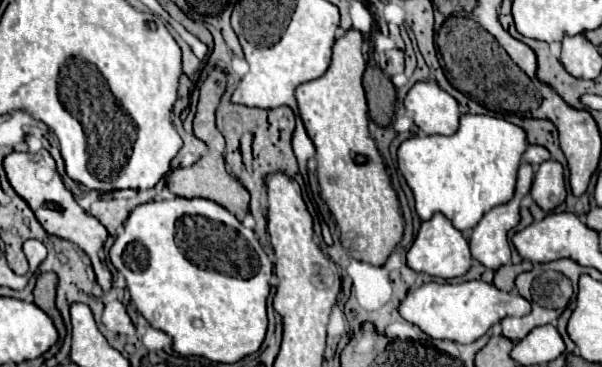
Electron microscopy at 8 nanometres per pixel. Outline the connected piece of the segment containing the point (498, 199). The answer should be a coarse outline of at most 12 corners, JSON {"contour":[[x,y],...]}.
{"contour":[[462,114],[398,168],[416,212],[464,232],[514,196],[520,126]]}

